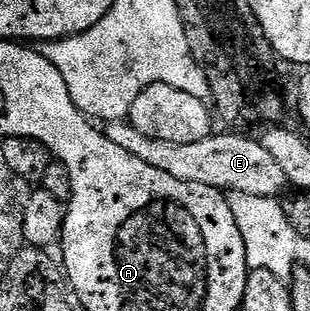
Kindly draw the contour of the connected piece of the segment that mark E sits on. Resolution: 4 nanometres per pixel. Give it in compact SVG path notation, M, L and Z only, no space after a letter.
M126 121L107 122L104 133L112 145L120 145L120 149L132 153L132 157L140 157L144 165L152 165L152 169L160 169L160 173L176 177L176 181L208 185L223 193L248 193L258 199L281 196L288 187L284 169L280 169L272 153L268 153L268 149L264 149L257 138L245 139L242 135L211 133L204 141L173 143L146 137L140 133L140 129L130 126Z

